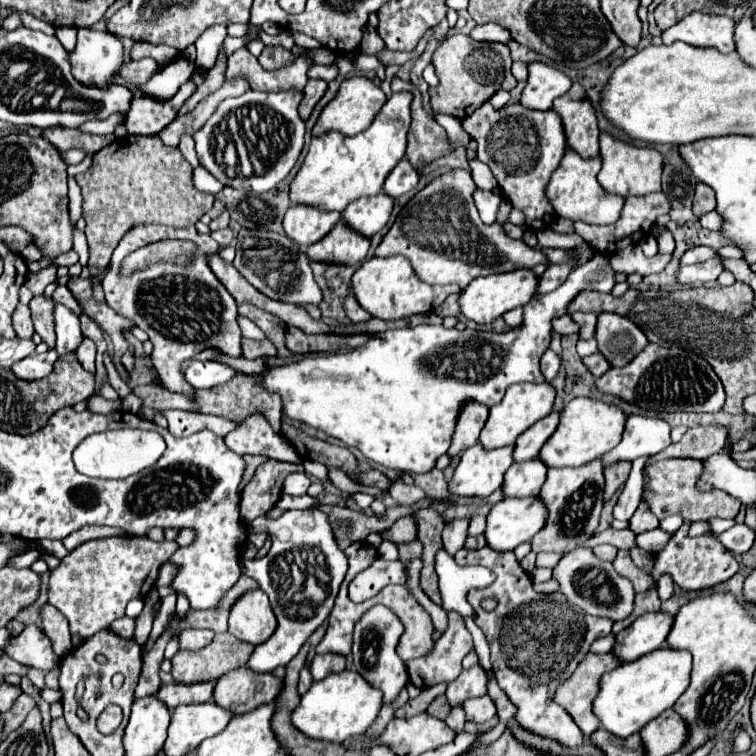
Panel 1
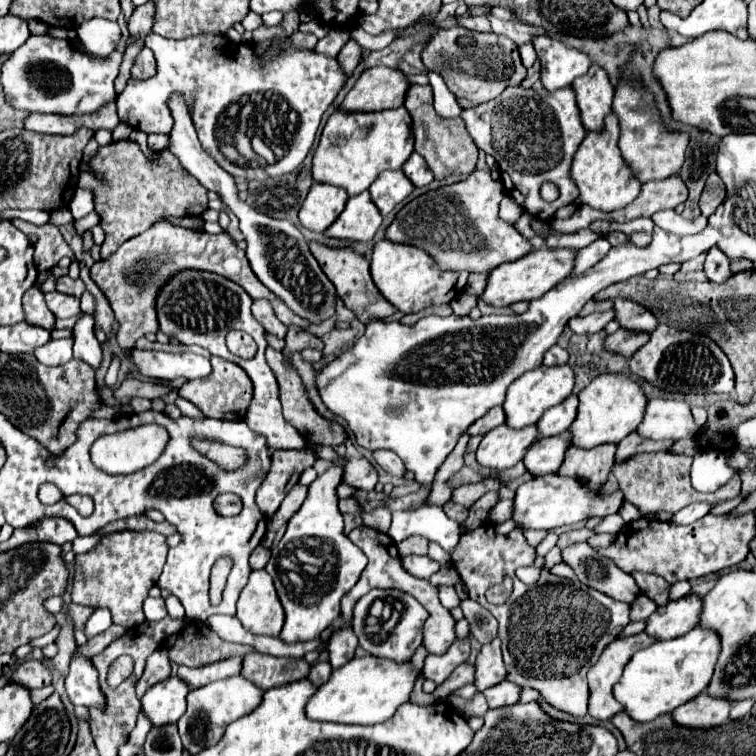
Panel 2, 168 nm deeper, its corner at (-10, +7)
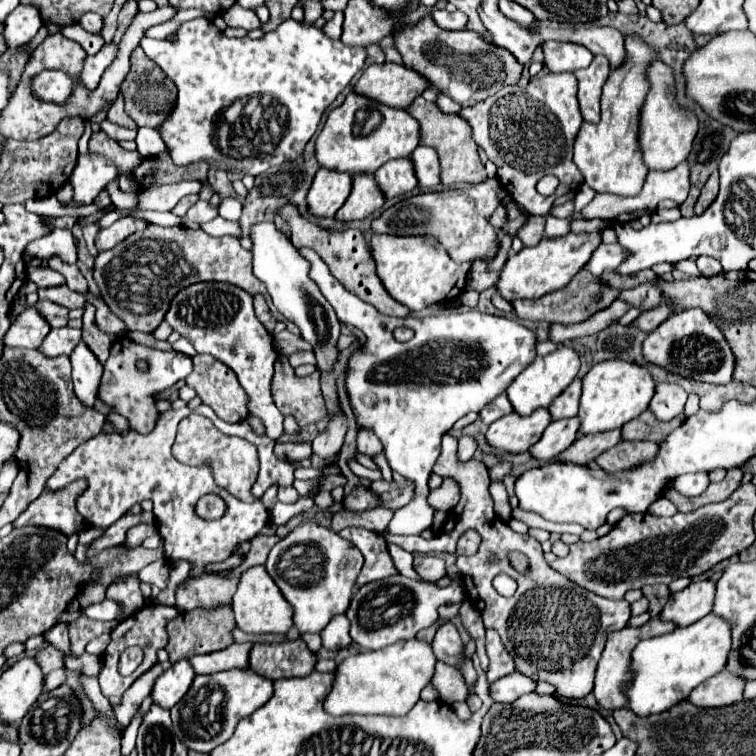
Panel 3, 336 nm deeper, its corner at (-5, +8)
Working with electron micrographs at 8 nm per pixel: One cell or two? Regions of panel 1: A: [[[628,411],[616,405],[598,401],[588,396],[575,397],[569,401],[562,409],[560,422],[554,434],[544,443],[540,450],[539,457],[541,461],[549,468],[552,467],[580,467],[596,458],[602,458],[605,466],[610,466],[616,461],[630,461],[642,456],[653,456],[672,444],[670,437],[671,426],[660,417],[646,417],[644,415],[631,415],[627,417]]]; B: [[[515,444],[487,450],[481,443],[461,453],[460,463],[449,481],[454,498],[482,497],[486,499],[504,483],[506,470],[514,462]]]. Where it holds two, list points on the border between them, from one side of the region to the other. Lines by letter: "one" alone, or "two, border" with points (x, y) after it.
A: two, border (627, 417), (621, 438), (601, 457)
B: one

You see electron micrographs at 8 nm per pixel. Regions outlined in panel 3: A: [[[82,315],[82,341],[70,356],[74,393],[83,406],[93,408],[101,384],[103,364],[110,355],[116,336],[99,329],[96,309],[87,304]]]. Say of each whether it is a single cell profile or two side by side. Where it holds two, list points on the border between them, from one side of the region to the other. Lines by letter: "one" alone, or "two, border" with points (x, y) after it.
A: two, border (82, 339), (90, 352), (102, 364)

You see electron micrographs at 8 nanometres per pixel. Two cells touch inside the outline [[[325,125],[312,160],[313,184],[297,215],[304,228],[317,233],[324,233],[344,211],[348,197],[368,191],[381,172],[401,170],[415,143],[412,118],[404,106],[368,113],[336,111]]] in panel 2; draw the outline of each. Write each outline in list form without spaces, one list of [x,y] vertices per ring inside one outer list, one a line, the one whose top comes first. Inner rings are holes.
[[[404,106],[368,113],[336,111],[328,118],[325,125],[312,160],[311,174],[313,183],[328,184],[335,186],[335,188],[341,188],[348,193],[348,197],[368,191],[368,188],[370,188],[374,180],[378,179],[381,172],[401,170],[406,160],[409,160],[411,154],[414,153],[415,142],[412,118],[408,109]]]
[[[313,183],[299,208],[299,221],[312,232],[325,232],[346,207],[348,193],[328,184]]]

